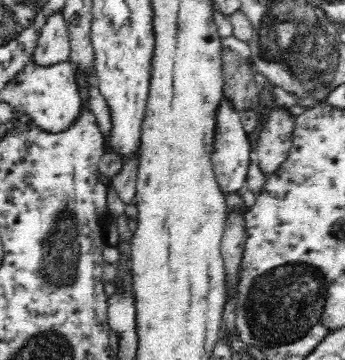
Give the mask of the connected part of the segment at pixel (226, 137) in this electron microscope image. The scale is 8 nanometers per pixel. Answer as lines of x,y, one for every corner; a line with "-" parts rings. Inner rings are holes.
226,98
220,102
216,119
215,153
210,158
212,159
215,178
222,194
238,194
239,189
242,189
242,185
245,185
248,168
254,158
253,137
244,130
239,112
234,109
232,103

